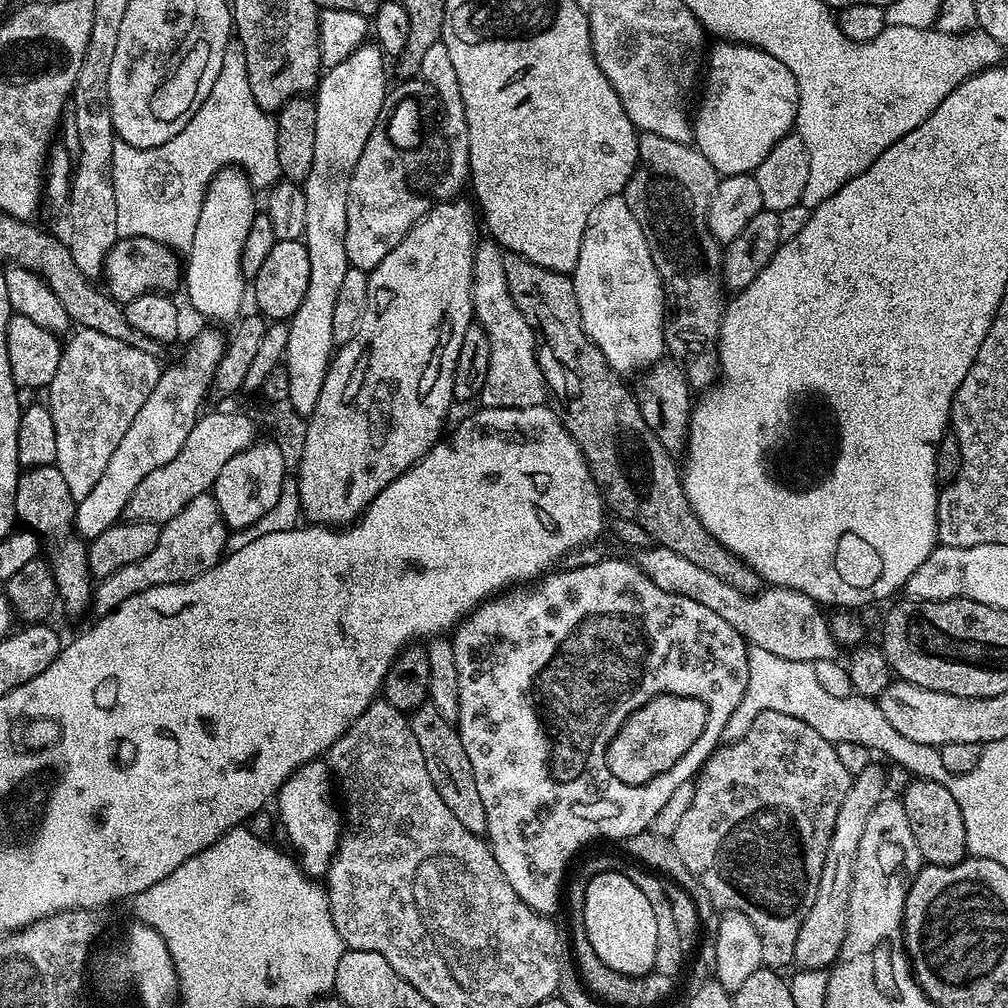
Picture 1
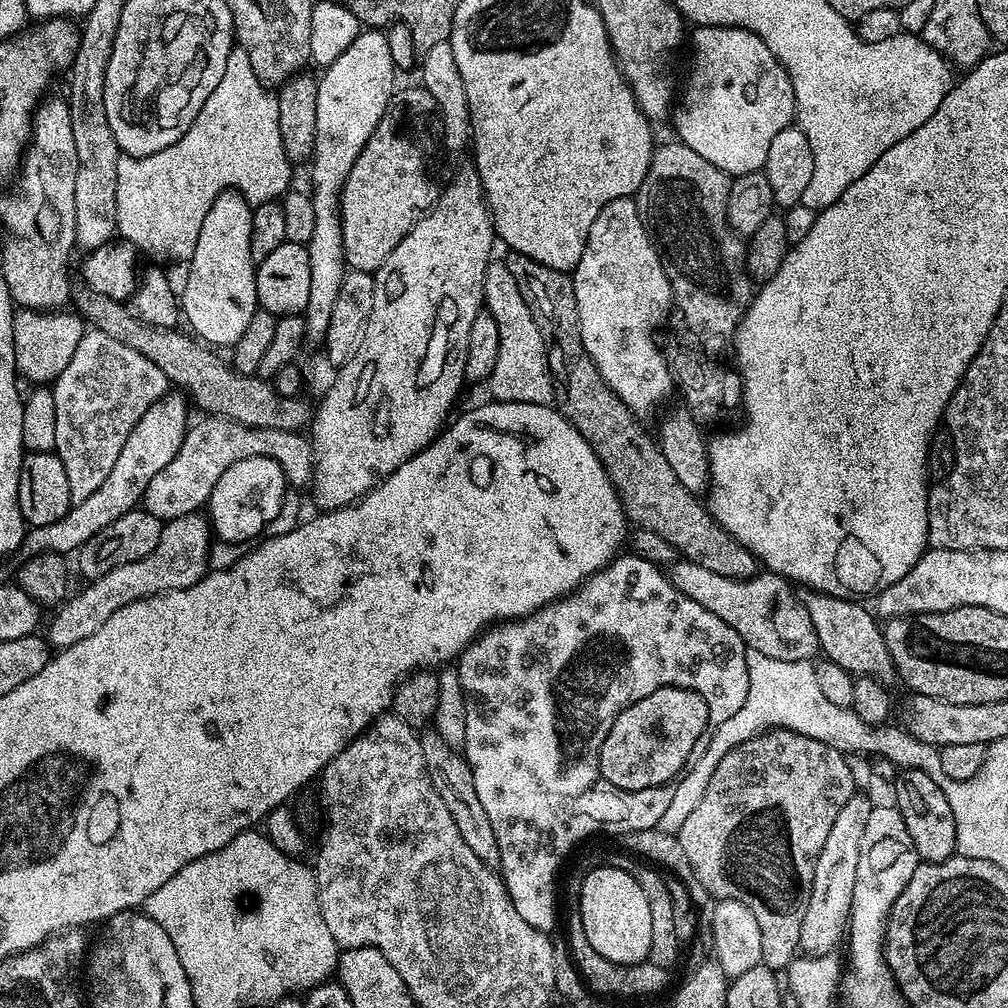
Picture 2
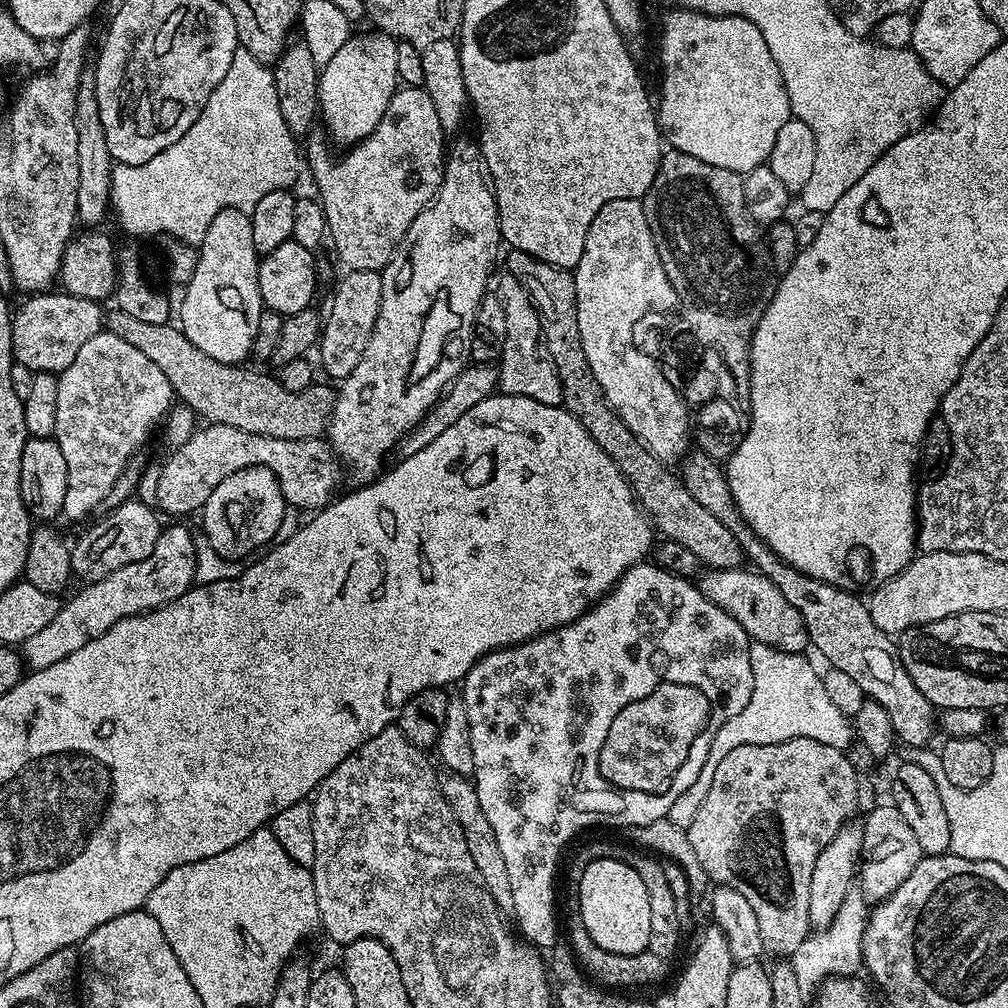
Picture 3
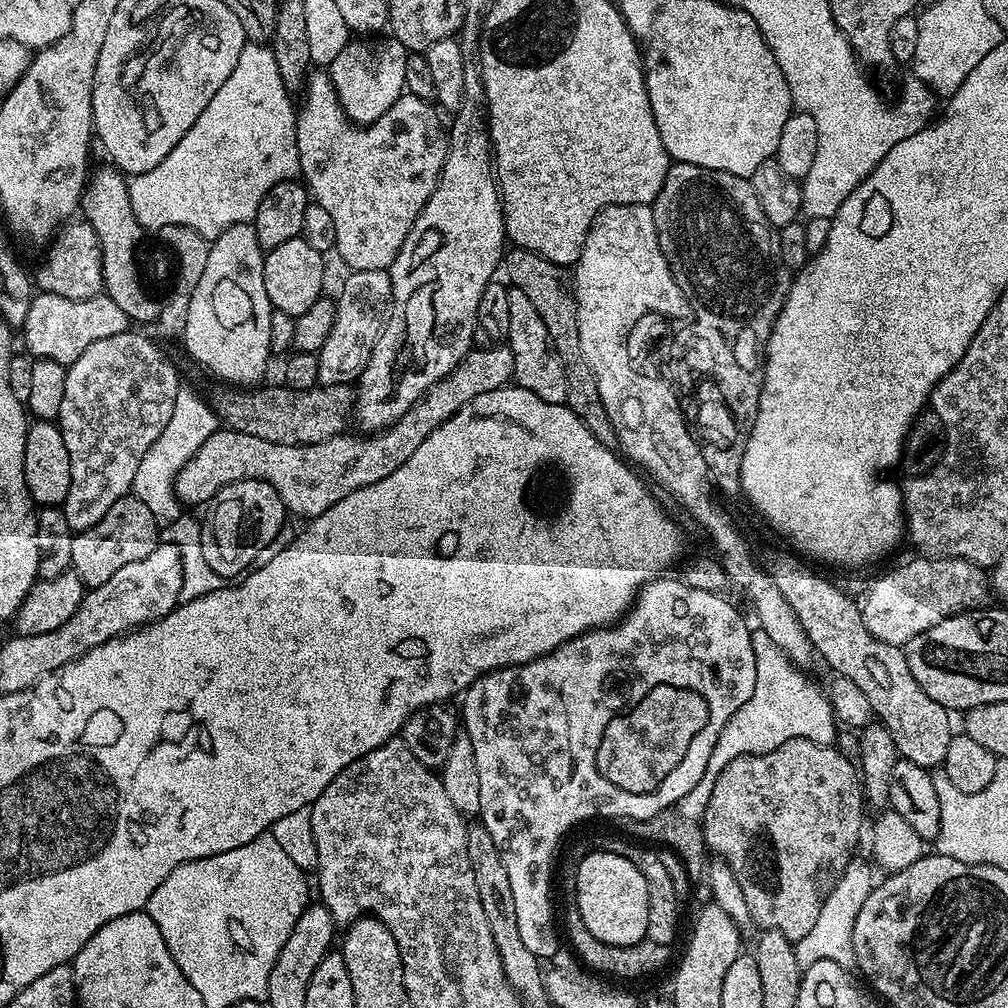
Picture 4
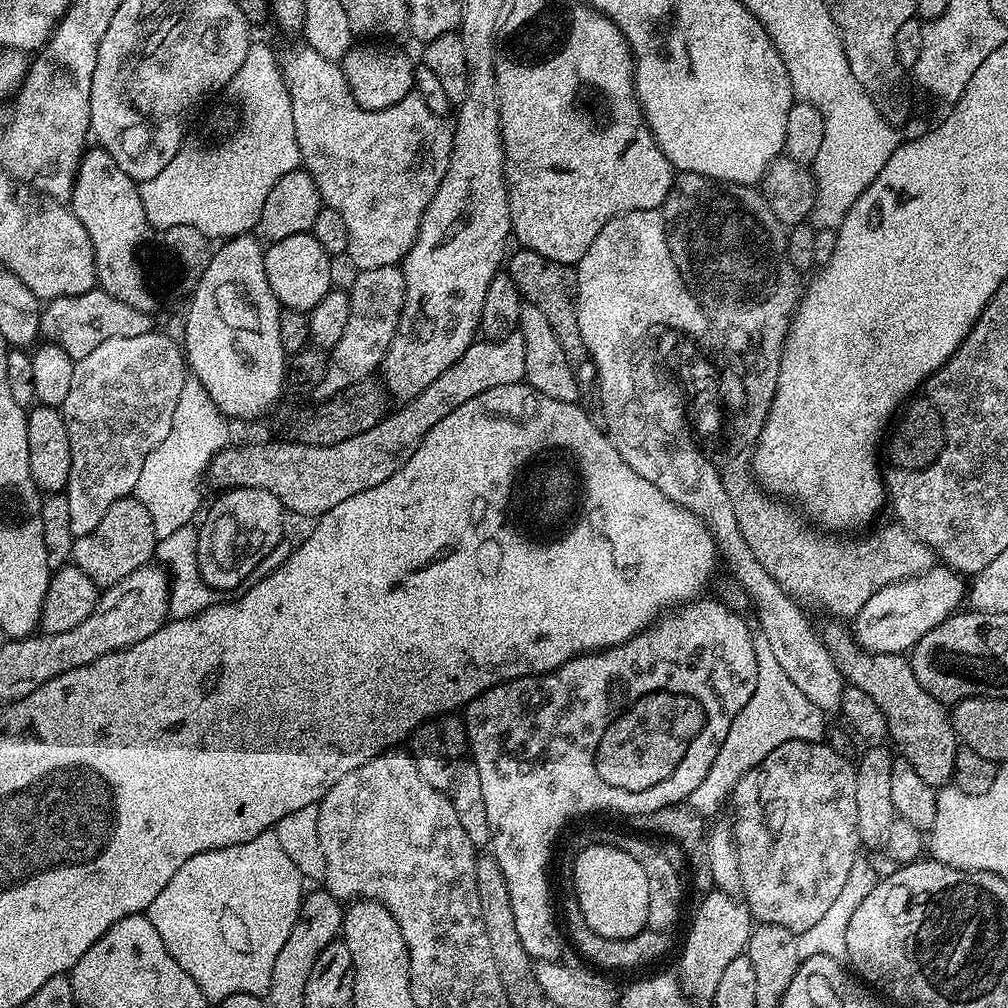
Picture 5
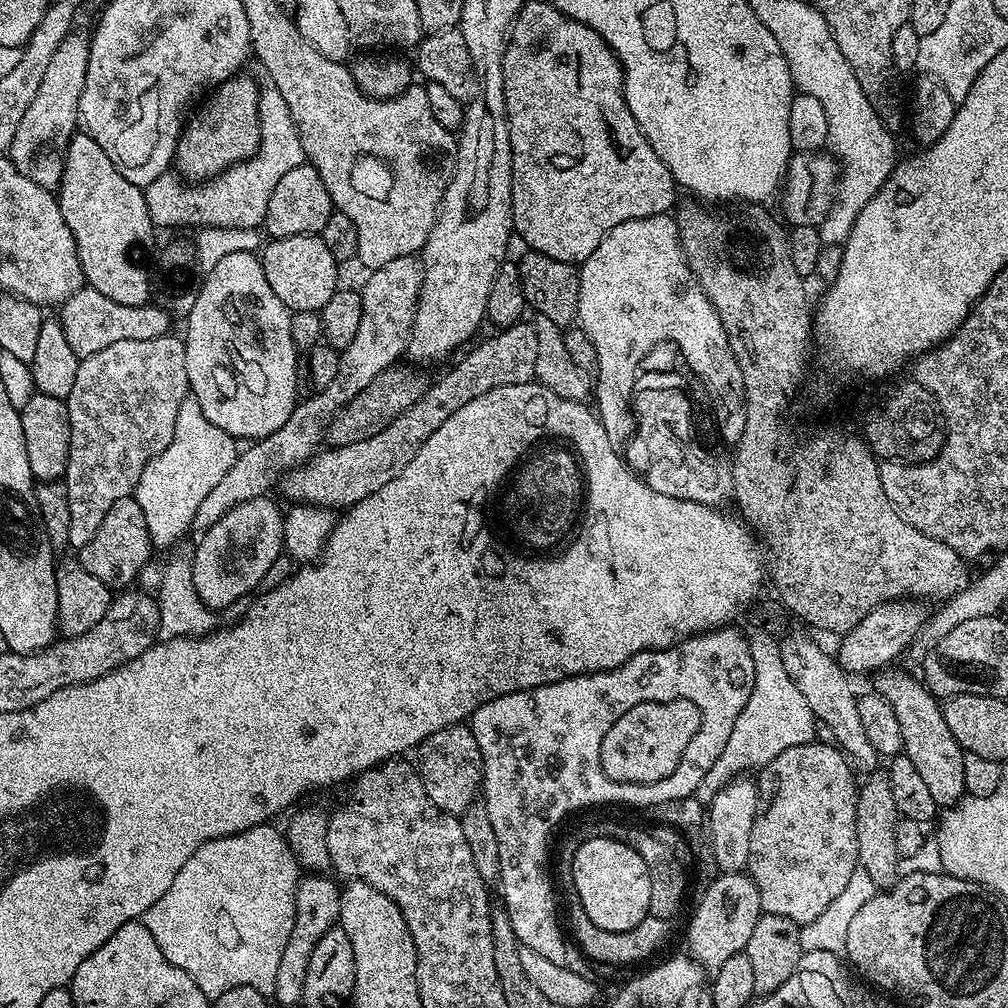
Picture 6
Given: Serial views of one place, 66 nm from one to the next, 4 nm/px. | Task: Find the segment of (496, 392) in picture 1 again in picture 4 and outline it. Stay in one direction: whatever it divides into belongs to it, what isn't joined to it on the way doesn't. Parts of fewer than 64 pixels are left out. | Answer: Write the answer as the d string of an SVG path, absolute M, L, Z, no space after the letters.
M509 287L510 294L510 334L506 347L514 354L514 374L512 380L530 394L538 394L542 402L568 403L568 374L560 356L552 349L552 339L542 322L542 314L534 310L534 302L526 298L521 288Z

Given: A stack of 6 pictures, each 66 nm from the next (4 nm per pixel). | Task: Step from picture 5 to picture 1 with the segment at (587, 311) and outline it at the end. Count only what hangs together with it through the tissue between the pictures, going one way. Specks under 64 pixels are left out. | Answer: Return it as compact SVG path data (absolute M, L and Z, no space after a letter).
M623 195L611 196L606 198L606 202L598 202L598 206L594 206L586 222L586 234L582 238L582 250L578 254L576 269L570 275L574 294L578 298L582 326L598 350L602 350L613 372L639 373L661 359L660 288L664 283L654 266L654 258L642 234L642 226L638 226L638 218L630 214L630 206L624 201Z

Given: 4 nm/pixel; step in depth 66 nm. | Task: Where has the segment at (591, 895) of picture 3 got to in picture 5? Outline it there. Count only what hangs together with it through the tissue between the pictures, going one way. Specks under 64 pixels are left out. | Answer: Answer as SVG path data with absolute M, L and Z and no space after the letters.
M589 843L587 847L577 851L571 882L586 926L602 938L634 938L648 927L650 886L646 886L646 870L614 845Z

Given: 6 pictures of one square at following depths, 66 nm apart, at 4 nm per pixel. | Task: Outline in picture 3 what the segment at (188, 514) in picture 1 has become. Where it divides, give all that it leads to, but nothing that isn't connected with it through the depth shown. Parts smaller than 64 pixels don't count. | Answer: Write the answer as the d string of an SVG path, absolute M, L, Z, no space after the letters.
M183 523L173 524L176 524L173 528L165 527L161 531L150 558L130 562L130 566L122 566L122 570L114 570L114 574L106 574L106 578L98 582L84 584L81 592L65 599L54 622L38 630L38 634L22 646L23 663L32 670L54 666L54 662L62 662L62 658L86 646L86 642L94 642L94 638L106 634L114 622L152 612L186 594L196 580L196 536L180 525Z

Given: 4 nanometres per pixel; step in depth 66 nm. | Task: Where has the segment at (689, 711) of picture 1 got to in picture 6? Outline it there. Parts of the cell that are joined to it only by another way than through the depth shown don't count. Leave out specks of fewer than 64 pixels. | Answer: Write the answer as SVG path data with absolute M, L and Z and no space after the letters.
M674 698L670 702L642 702L626 710L626 714L606 730L606 738L602 738L600 761L606 778L614 782L658 786L662 778L678 770L678 762L684 760L686 746L690 746L690 738L698 734L699 725L698 706L686 698Z

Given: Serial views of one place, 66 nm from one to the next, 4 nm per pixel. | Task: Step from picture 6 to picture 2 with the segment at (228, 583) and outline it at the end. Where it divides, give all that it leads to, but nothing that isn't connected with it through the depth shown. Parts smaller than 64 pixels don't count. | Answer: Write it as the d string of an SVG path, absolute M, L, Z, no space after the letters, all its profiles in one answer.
M255 456L234 462L234 466L230 466L230 470L224 471L222 478L218 478L218 486L214 486L206 505L206 515L215 539L236 545L255 541L265 531L267 524L278 516L285 491L284 471L274 458Z

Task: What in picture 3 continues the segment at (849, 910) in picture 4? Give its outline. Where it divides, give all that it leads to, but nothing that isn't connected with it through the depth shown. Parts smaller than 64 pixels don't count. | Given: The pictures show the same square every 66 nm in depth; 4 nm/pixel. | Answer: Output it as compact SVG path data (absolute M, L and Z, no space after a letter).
M853 886L846 894L846 898L842 898L842 907L838 909L838 914L834 914L834 922L830 922L828 928L813 931L806 938L806 942L802 942L802 946L794 950L790 963L794 966L798 987L805 994L815 993L829 976L852 978L859 973L856 971L861 971L864 962L862 942L864 941L864 927L868 924L869 911L870 906L864 899L864 893L859 887Z

